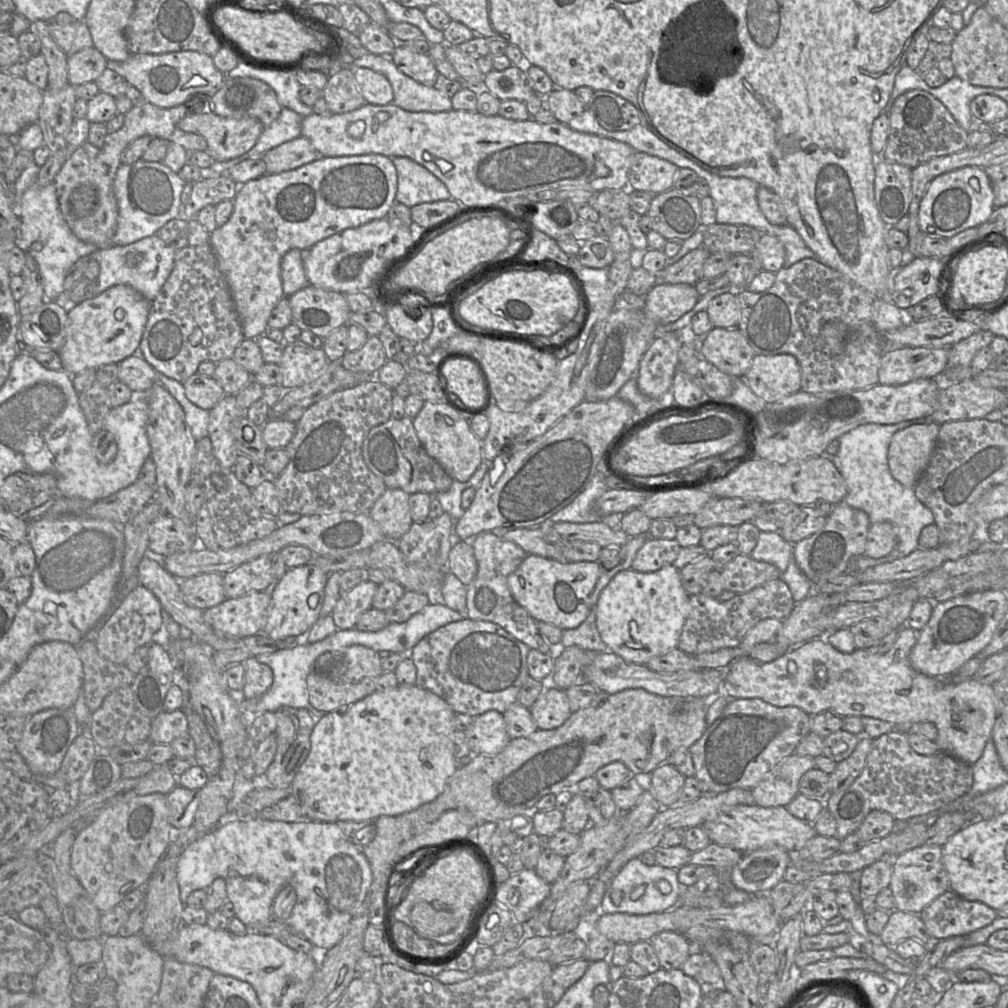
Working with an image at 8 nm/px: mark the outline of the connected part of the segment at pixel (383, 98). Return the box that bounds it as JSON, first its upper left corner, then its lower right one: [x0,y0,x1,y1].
[354,67,393,105]

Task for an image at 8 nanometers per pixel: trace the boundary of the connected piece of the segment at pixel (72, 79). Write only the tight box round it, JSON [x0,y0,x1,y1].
[68,47,108,86]

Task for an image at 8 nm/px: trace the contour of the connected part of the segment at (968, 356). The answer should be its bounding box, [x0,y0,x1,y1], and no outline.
[933,330,995,389]

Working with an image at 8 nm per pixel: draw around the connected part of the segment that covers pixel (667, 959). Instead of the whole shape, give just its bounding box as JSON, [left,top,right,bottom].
[649,931,702,969]

